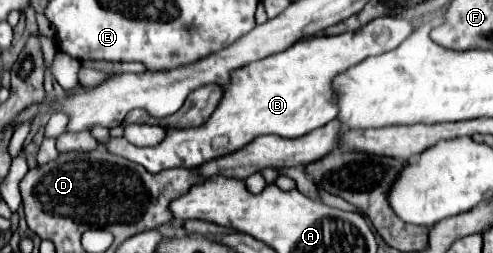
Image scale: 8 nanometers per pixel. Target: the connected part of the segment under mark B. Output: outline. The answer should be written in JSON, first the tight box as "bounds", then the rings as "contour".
{"bounds":[100,17,414,173],"contour":[[[380,17],[380,19],[370,21],[366,27],[362,27],[356,33],[342,33],[336,37],[322,35],[322,37],[298,41],[292,47],[288,47],[286,51],[280,51],[278,55],[274,53],[270,57],[264,57],[262,61],[252,61],[250,65],[244,65],[242,69],[236,69],[234,73],[230,73],[230,81],[222,87],[222,101],[218,103],[218,109],[214,109],[214,113],[210,115],[210,121],[206,121],[206,125],[202,125],[198,129],[166,129],[166,141],[160,141],[154,147],[136,147],[130,141],[126,141],[124,137],[118,137],[118,139],[110,137],[106,143],[100,143],[100,145],[106,147],[114,155],[122,155],[128,161],[144,165],[150,173],[160,173],[160,171],[172,169],[172,167],[186,167],[186,169],[200,167],[202,163],[206,163],[210,159],[216,159],[216,157],[222,157],[222,155],[242,149],[258,135],[274,133],[274,135],[288,137],[288,139],[302,137],[302,135],[310,133],[310,129],[318,129],[318,127],[326,125],[328,121],[336,119],[338,107],[332,101],[332,87],[330,87],[334,75],[346,71],[348,67],[364,61],[370,55],[382,55],[382,53],[394,49],[412,31],[414,31],[414,27],[406,19]]]}

